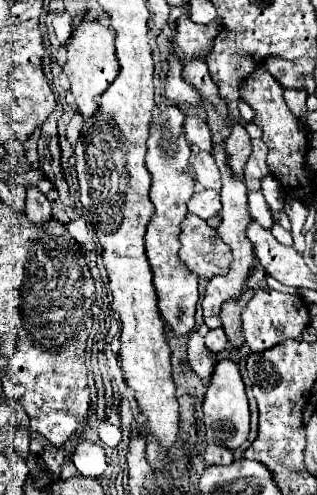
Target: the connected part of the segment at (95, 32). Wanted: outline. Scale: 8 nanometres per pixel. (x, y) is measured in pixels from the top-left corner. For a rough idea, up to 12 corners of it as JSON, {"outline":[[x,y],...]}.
{"outline":[[73,22],[63,72],[77,110],[97,98],[119,72],[113,28]]}

